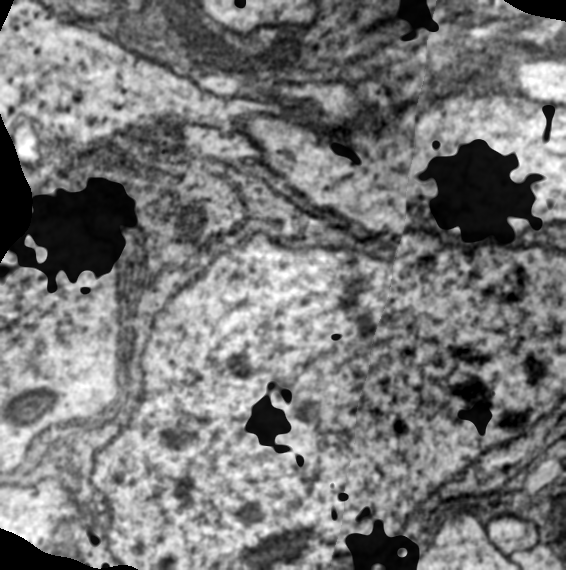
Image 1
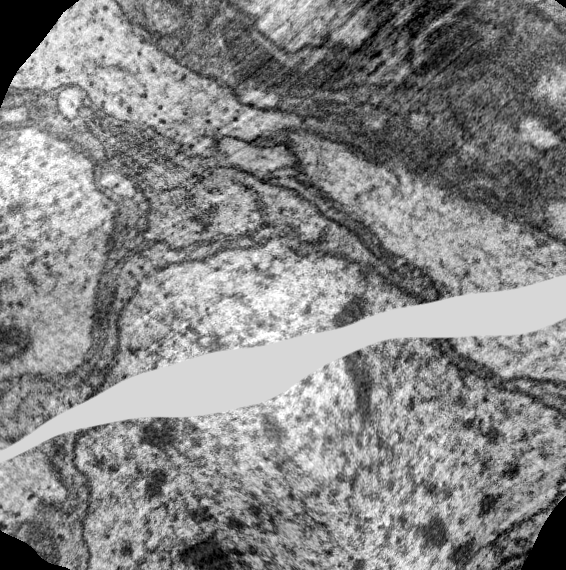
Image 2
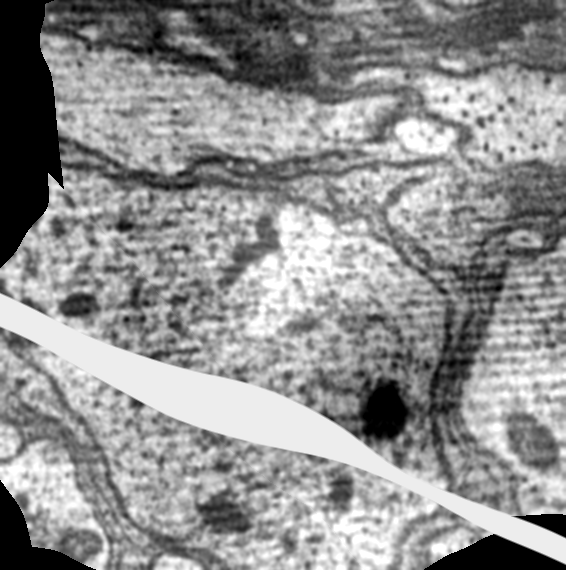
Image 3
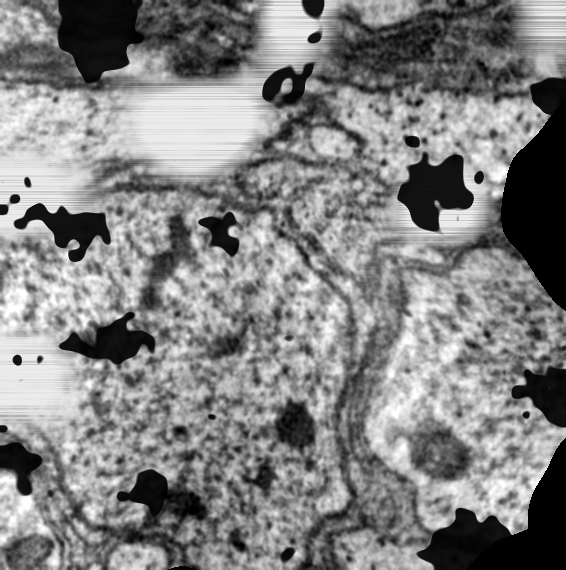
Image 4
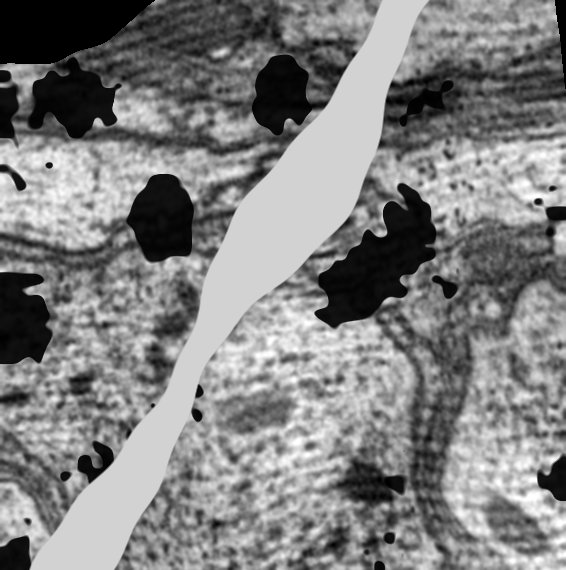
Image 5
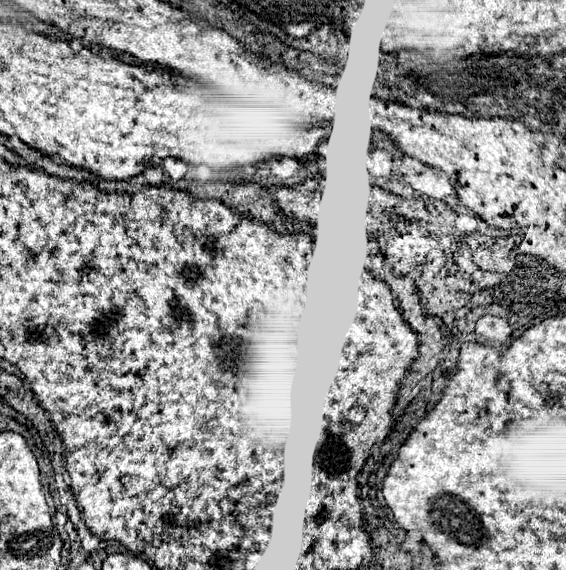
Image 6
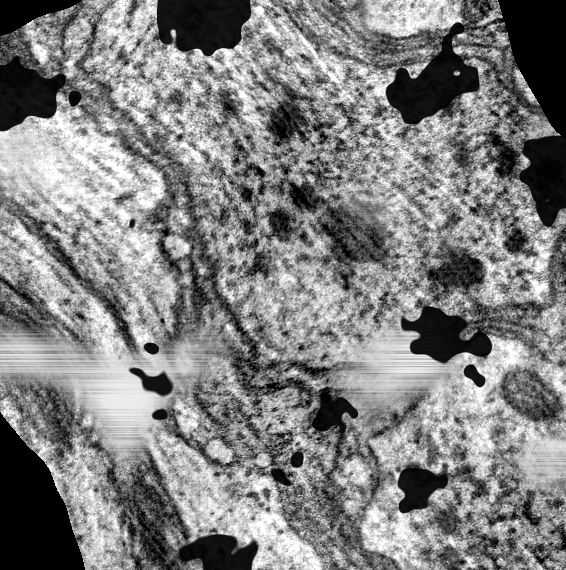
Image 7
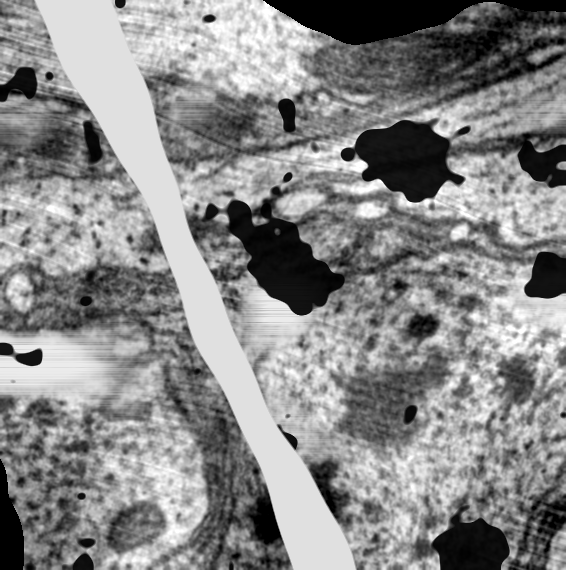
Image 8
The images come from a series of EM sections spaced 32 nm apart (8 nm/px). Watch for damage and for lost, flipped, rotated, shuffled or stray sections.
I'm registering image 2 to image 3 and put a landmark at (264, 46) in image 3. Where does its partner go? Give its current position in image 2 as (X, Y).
(447, 146)

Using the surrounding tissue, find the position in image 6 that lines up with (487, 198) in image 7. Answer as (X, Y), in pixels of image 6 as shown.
(234, 494)

